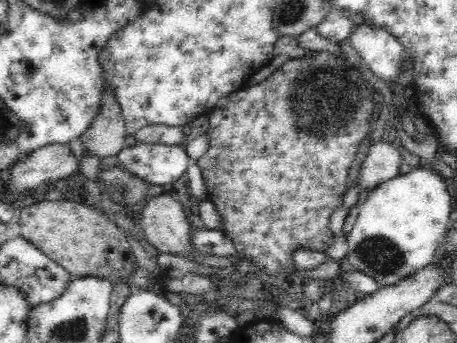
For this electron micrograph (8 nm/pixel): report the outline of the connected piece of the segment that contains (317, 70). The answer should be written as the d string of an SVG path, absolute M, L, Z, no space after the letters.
M316 51L308 56L300 58L289 58L278 67L265 81L257 84L246 85L240 90L229 95L230 101L222 108L216 107L210 110L207 115L207 127L203 134L208 138L207 151L197 159L204 179L204 188L208 201L217 210L218 217L222 219L221 227L223 235L232 241L235 253L243 259L253 263L262 273L278 277L290 286L289 279L296 275L298 267L293 258L297 249L325 252L334 245L335 237L330 230L330 215L338 207L343 205L344 195L347 193L349 182L349 171L352 161L356 159L356 153L362 145L362 141L368 137L372 127L368 125L372 113L374 113L374 101L372 101L372 87L360 77L359 69L349 63L342 53L332 51Z

